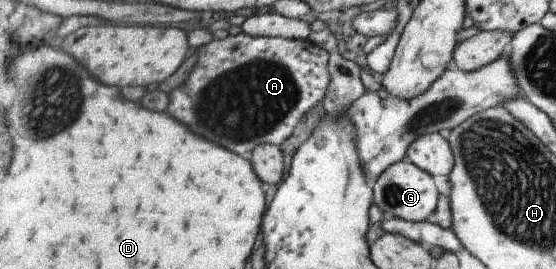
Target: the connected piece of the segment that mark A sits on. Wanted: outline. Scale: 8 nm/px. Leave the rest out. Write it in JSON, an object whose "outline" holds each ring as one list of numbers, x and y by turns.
{"outline":[[239,33,223,40,211,41,192,50,195,64,179,87,171,92,169,112,187,122,191,130,250,157,260,145,285,142,299,120,317,104,322,104,331,86,330,54,311,40,289,40,281,37,254,36]]}

